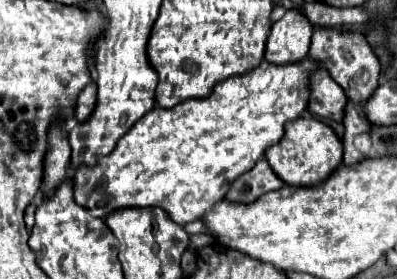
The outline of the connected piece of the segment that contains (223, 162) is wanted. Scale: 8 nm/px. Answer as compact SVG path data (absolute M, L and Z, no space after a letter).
M309 57L285 67L263 61L251 73L225 79L205 99L187 99L173 109L151 109L119 139L107 157L99 157L99 165L93 165L91 169L79 165L79 169L75 169L75 203L83 205L99 219L105 219L107 213L123 207L161 207L177 225L201 219L219 199L225 197L229 185L239 175L253 169L267 147L281 141L283 125L307 111L309 71L315 67L319 67L319 63Z

